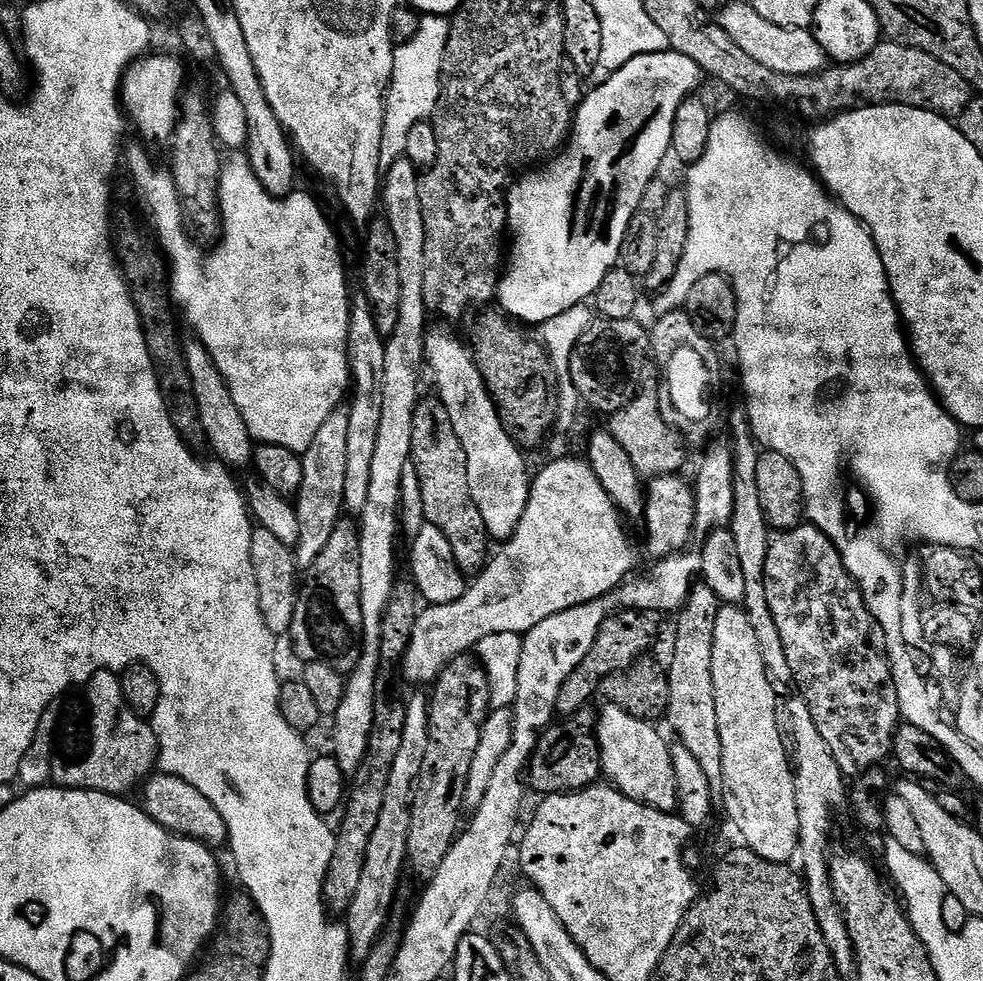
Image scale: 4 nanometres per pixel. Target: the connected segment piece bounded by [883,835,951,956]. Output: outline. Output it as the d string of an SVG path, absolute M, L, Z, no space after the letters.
M885 835L883 839L886 868L903 894L901 897L908 921L924 946L925 955L928 956L932 948L936 948L936 944L940 944L940 940L944 940L944 936L951 933L943 920L943 906L948 891L937 871L925 857L908 850L898 838Z

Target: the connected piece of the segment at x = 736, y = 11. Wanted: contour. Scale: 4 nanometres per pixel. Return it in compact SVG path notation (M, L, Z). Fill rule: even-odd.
M728 4L719 9L718 27L731 41L750 54L751 58L781 74L814 75L825 71L826 57L815 35L807 28L783 28L762 18L759 8L748 4Z

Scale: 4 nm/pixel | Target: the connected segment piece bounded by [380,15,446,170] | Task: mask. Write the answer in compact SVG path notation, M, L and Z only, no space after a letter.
M425 15L420 21L420 35L416 39L411 40L409 44L399 45L393 51L394 70L392 71L392 79L389 83L384 101L384 129L382 130L382 150L380 151L380 167L381 169L390 169L396 162L400 160L406 153L406 142L410 138L410 130L414 130L414 126L423 123L426 114L430 110L434 110L440 103L440 94L442 91L442 73L444 71L444 50L445 29L440 29L441 21L434 15Z

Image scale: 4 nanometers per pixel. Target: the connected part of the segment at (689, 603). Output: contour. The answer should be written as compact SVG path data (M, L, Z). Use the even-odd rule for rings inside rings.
M703 582L687 593L682 609L675 617L676 645L672 648L672 666L667 669L669 704L666 721L676 731L675 739L694 754L699 765L715 769L722 760L722 738L718 728L718 710L714 698L712 659L714 658L714 626L722 601Z

